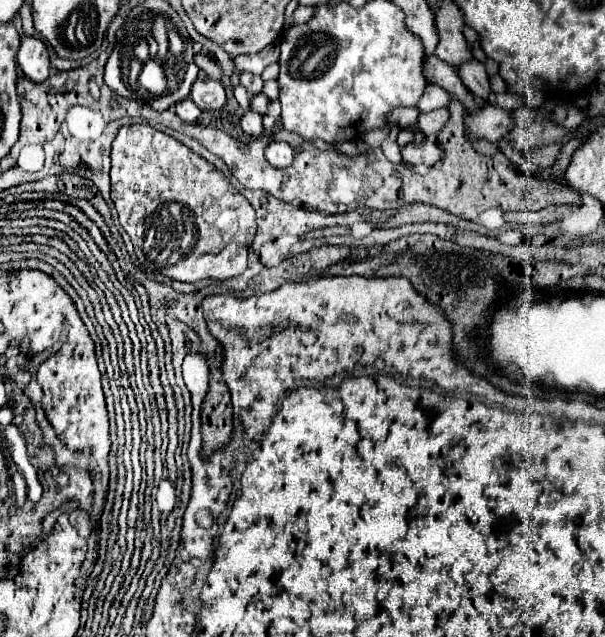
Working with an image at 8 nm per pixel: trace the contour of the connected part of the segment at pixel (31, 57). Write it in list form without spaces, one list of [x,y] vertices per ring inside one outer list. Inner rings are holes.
[[[23,38],[17,52],[17,62],[31,82],[43,82],[51,72],[49,52],[45,44],[37,38]]]

